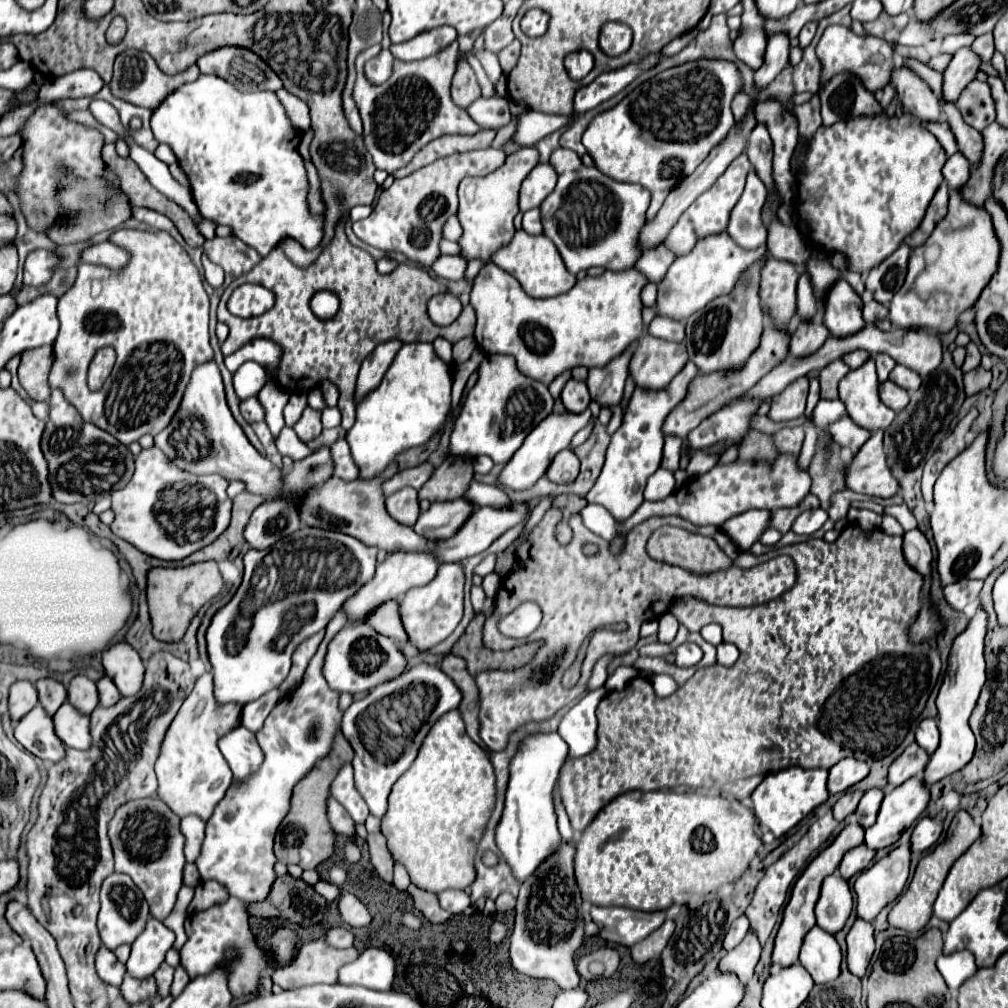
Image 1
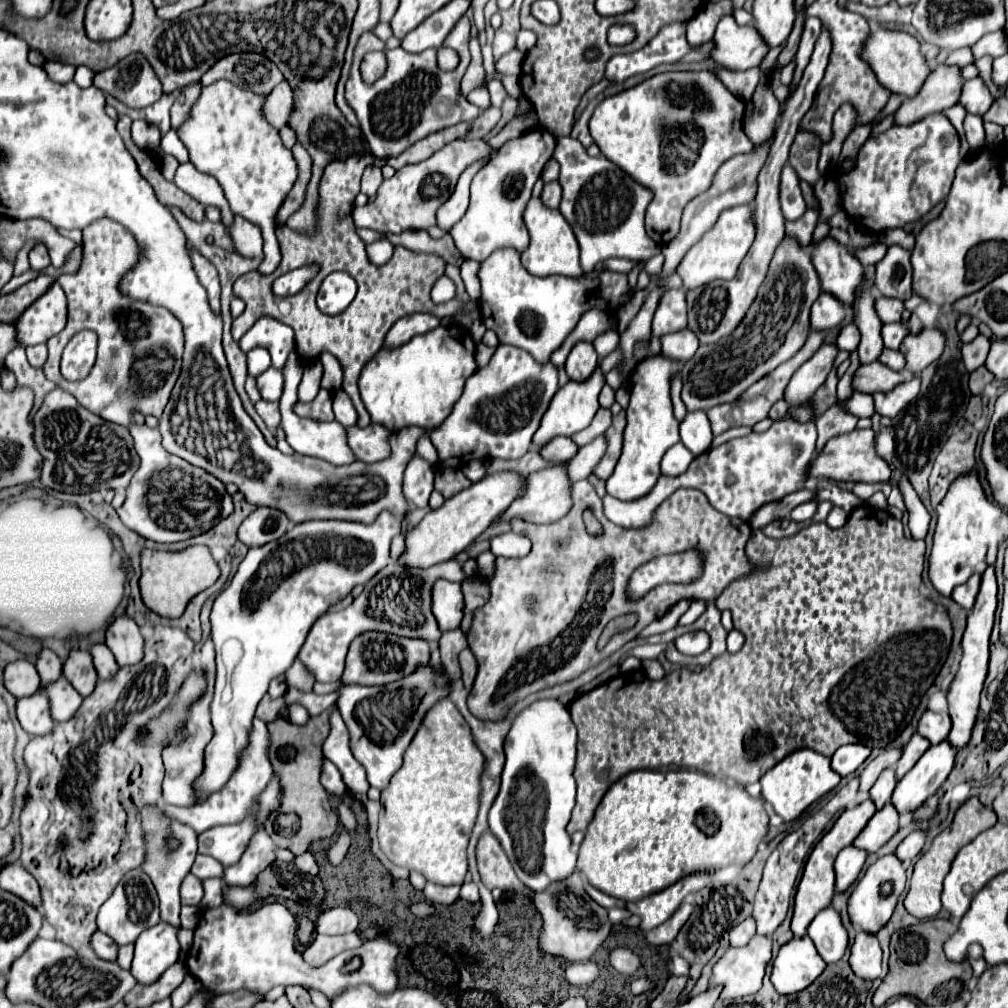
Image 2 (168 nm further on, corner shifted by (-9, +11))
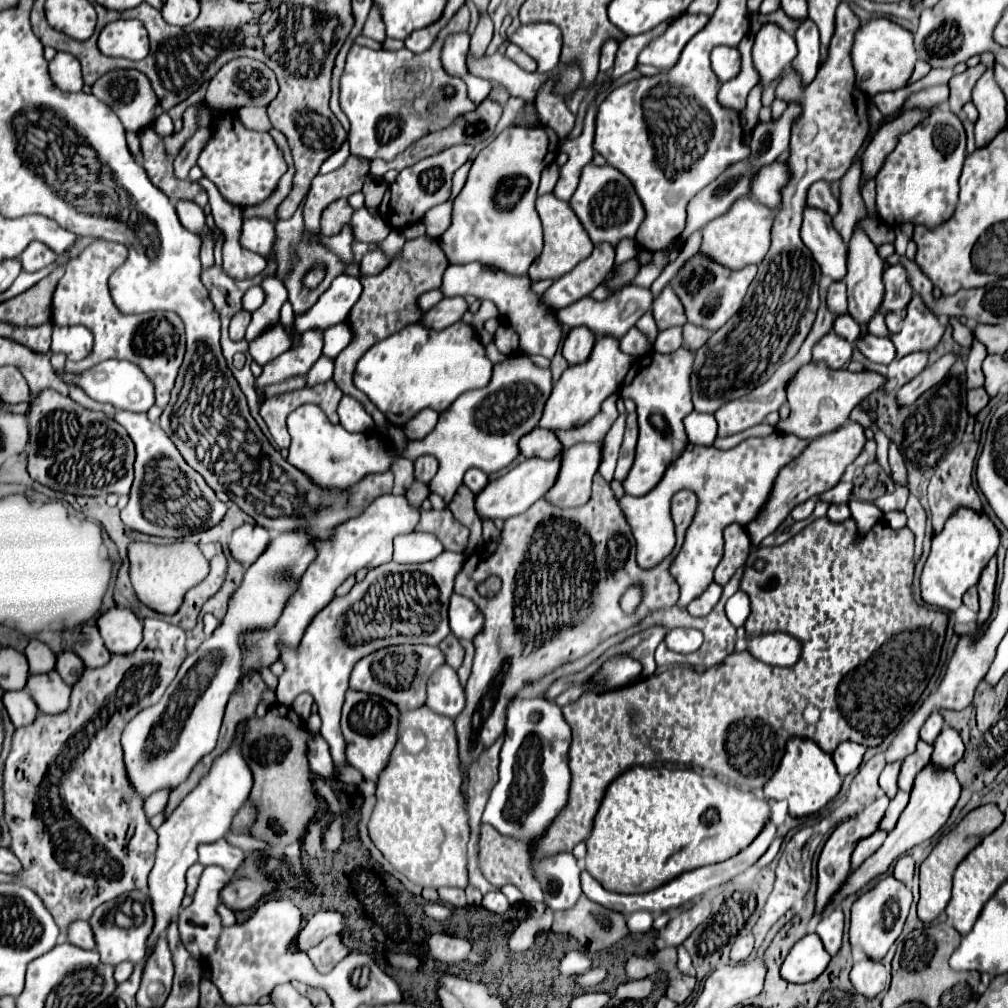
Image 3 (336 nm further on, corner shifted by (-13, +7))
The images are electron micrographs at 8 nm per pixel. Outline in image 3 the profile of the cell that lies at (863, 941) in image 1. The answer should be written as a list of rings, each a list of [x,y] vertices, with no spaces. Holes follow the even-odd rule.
[[[862,959],[860,963],[854,963],[850,971],[850,981],[858,995],[872,999],[878,993],[886,991],[890,987],[890,975],[886,973],[882,963]]]

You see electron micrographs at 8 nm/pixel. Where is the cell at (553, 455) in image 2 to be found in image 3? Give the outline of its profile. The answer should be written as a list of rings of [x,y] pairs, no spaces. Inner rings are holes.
[[[536,427],[530,433],[526,433],[520,441],[520,455],[524,457],[540,457],[540,459],[552,459],[562,451],[560,441],[556,441],[556,435],[548,429]]]

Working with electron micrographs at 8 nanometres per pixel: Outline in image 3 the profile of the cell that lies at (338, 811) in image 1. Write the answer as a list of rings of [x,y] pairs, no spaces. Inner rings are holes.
[[[312,733],[312,737],[308,739],[308,763],[316,775],[324,779],[334,777],[334,761],[330,757],[328,743],[320,733]]]

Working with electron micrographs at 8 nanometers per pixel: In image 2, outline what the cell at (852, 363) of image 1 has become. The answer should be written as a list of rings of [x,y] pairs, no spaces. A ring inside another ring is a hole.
[[[856,325],[844,327],[844,329],[840,331],[840,335],[836,337],[836,347],[842,349],[842,351],[852,353],[852,351],[858,349],[858,345],[860,345],[860,331],[858,331]]]

